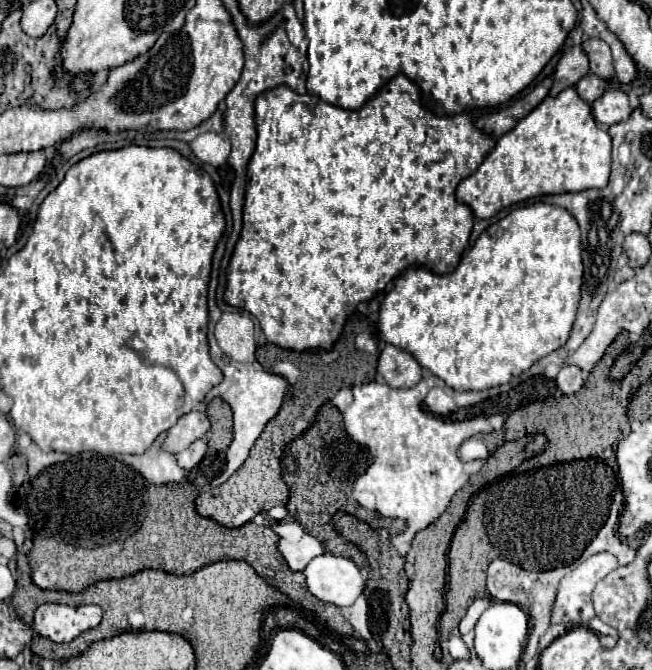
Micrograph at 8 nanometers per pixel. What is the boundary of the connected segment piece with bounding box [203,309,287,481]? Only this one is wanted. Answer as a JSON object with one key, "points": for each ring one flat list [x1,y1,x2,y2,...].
{"points":[[217,309,211,311,211,319,209,319,209,331,207,331,207,337,209,337,209,347,211,347,211,359,213,363,223,371,223,381,211,389,211,393,208,393,203,401,204,404,208,404,215,397,221,397,225,399,231,409,233,409,233,419,235,419,235,427,233,427,233,443,229,445,227,449,227,455,225,455,225,481,245,463,245,459,249,457,249,451,253,447,253,443,257,441,257,437,261,435,261,431,265,429,265,425,277,415,277,411,281,409,281,403,285,399,285,391,287,391,287,379,281,377,281,375,275,375,275,373,267,373,257,361,253,363,237,363,233,359,229,359,217,345,215,337,213,337,213,329,215,329,215,323,219,319,221,313,217,313]]}

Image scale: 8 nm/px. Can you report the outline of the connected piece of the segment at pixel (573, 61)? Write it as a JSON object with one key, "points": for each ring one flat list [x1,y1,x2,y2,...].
{"points":[[571,47,567,49,557,67,555,67,555,73,553,73,553,85,551,85,551,91,549,95,551,97,557,97,563,89,575,85,581,77,585,77,589,73,589,61,583,53,581,47]]}

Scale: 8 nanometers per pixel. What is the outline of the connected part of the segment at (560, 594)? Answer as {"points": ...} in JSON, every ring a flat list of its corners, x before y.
{"points":[[597,553,581,563,575,571,569,571,555,595,555,603,551,609,551,625,567,625,567,623,587,623,595,617,595,609,591,603,591,595,599,579,607,577,609,571,617,567,617,557,611,553]]}

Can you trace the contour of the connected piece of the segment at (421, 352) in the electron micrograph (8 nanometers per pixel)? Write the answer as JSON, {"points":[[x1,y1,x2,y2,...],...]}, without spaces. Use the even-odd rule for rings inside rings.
{"points":[[547,203,525,205,525,207,519,207,519,209,511,211,507,217,503,217,497,223,493,223,491,227,487,227,479,235,475,245,469,249,469,253,459,261,455,271,439,277,439,275,435,275,435,273,431,273,431,271,427,271,423,267,407,269,395,281,395,287,387,293,385,301,381,303,381,311,379,311,379,337,385,343,391,343,395,347,401,347,401,349,409,351,419,361,421,367,425,367,433,375,441,377,449,387,453,387,457,391,483,391,483,389,491,389,491,387,509,383,511,377,521,375,533,363,537,363,545,355,561,349,567,343,567,339,571,335,571,327,575,323,575,313,577,313,579,295,581,295,581,281,583,281,581,235,579,235,579,225,575,223,575,217,569,211,563,211,563,207,555,207,555,205,547,205]]}

